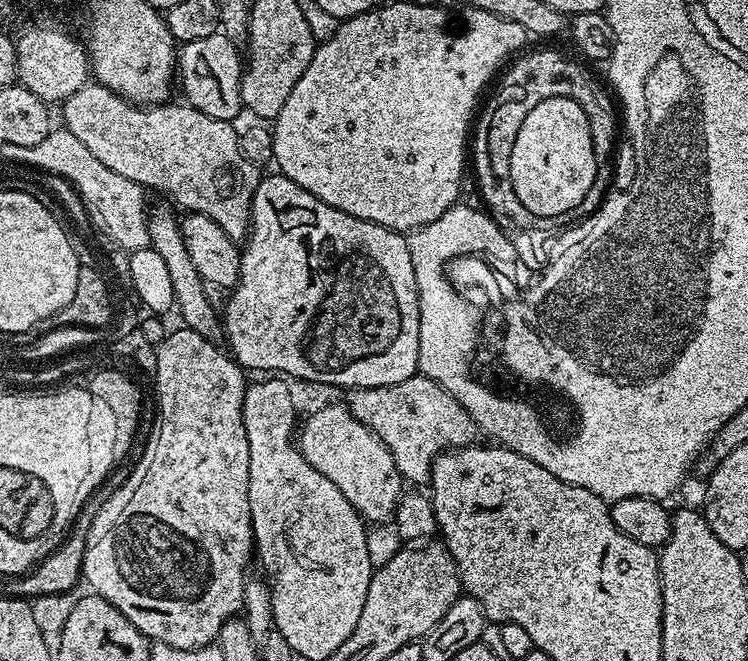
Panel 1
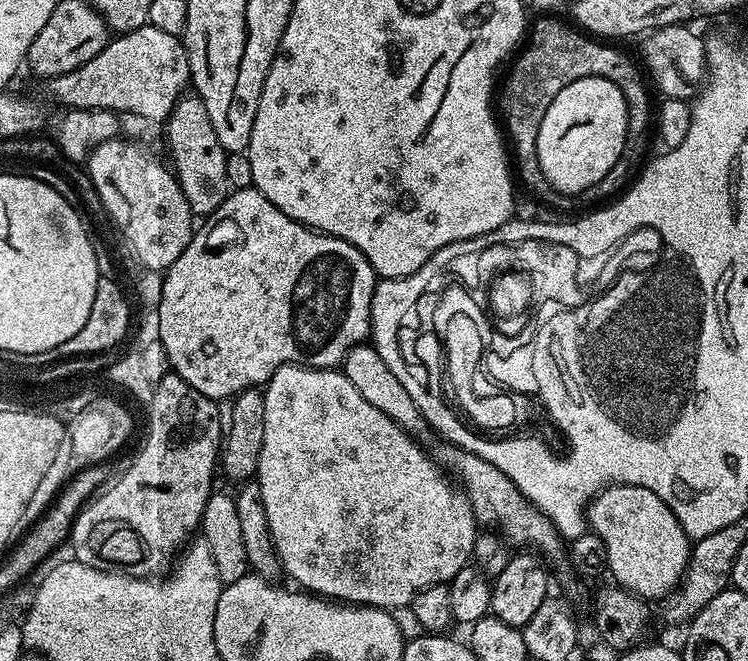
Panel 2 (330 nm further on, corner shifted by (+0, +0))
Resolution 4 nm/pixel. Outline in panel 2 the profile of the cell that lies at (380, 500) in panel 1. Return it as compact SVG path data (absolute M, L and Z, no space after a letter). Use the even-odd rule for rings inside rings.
M287 364L272 375L263 389L263 394L266 402L266 438L262 438L262 450L255 479L262 490L262 502L266 506L266 522L270 524L270 534L283 575L285 577L288 575L293 580L291 581L293 585L332 602L385 610L407 609L422 589L435 584L448 584L454 578L454 574L458 574L458 570L469 567L478 535L478 525L476 515L468 505L468 499L465 498L463 491L457 490L453 481L439 472L441 469L437 461L429 453L428 457L409 433L399 428L390 418L386 418L382 410L370 406L370 402L366 402L366 398L362 398L362 394L354 390L354 382L346 379L343 371L331 368L303 368L301 364Z

